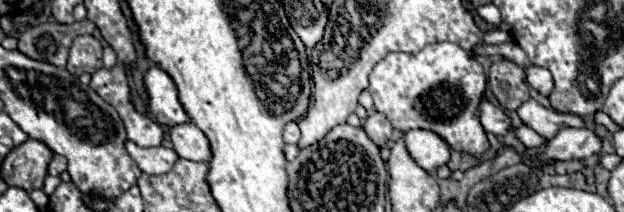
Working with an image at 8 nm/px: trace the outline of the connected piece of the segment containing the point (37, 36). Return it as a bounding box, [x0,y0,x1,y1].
[18,19,96,67]

